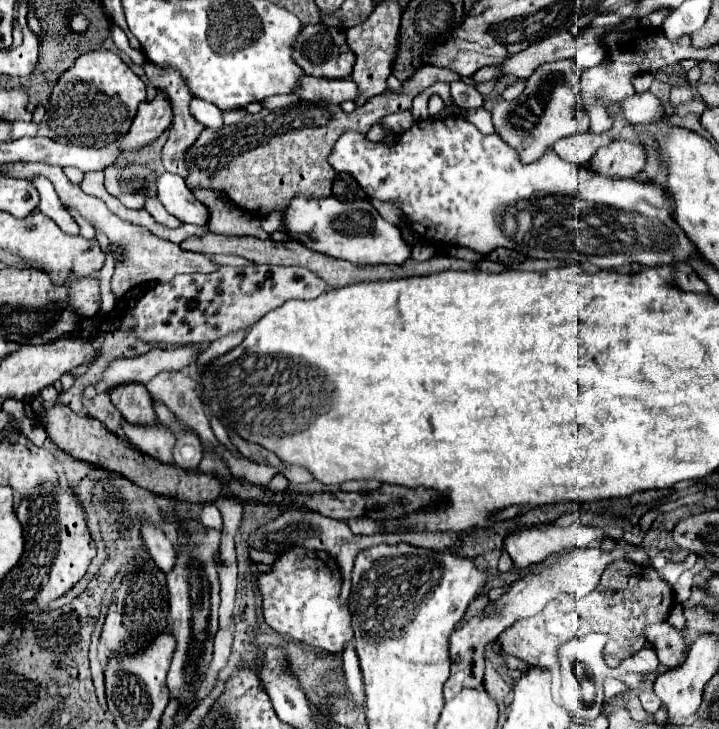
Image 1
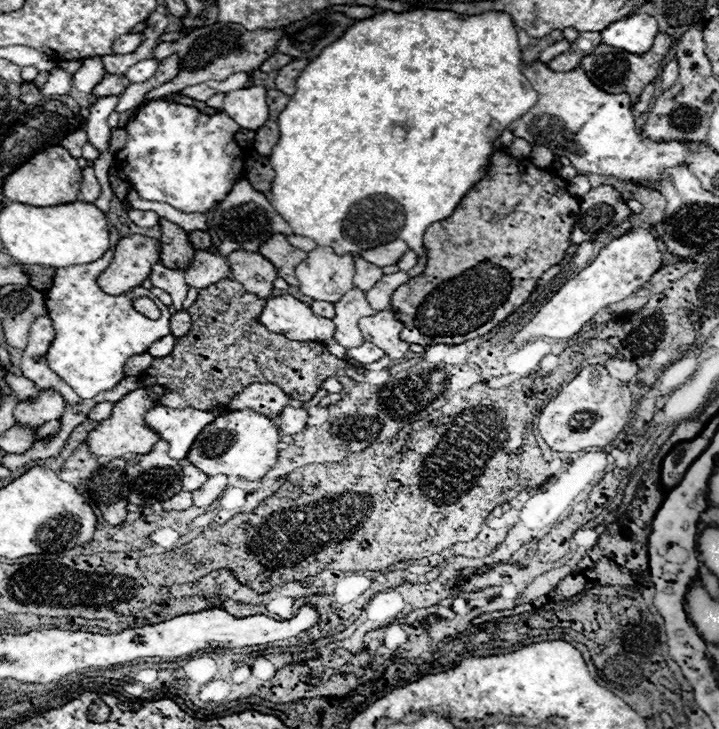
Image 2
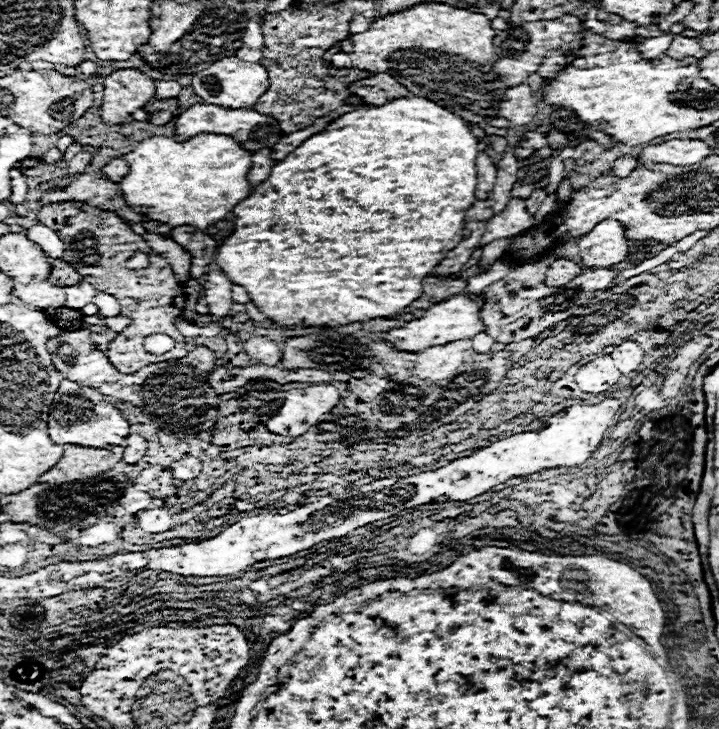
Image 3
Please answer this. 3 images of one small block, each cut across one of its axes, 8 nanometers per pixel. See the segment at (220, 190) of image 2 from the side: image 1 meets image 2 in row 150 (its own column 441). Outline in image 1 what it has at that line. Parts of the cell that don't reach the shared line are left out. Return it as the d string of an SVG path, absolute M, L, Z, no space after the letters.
M446 116L446 118L426 118L422 122L414 122L414 126L410 130L406 130L404 134L400 134L392 144L384 144L384 142L370 142L366 140L366 134L362 132L344 132L338 142L334 144L330 156L328 156L328 164L334 168L336 174L350 174L356 178L356 182L362 186L362 190L370 196L370 198L378 198L384 202L392 202L396 204L410 228L420 234L420 238L430 238L436 242L450 242L450 244L458 244L458 246L466 246L472 248L476 252L492 252L496 248L512 248L516 252L522 252L528 258L544 258L544 260L576 260L580 264L592 264L600 270L614 270L620 268L624 262L640 262L644 266L656 266L656 264L666 264L672 266L674 262L686 262L688 256L698 256L694 244L686 238L686 234L674 224L672 220L672 206L670 206L670 198L666 196L666 190L660 184L654 182L640 182L640 180L616 180L616 178L608 178L602 174L596 174L592 170L586 170L586 166L576 166L570 164L566 160L562 160L554 150L546 152L540 160L532 162L532 164L522 164L518 158L518 152L514 148L510 148L498 134L488 134L484 136L474 124L470 124L468 120L460 118L460 116Z

